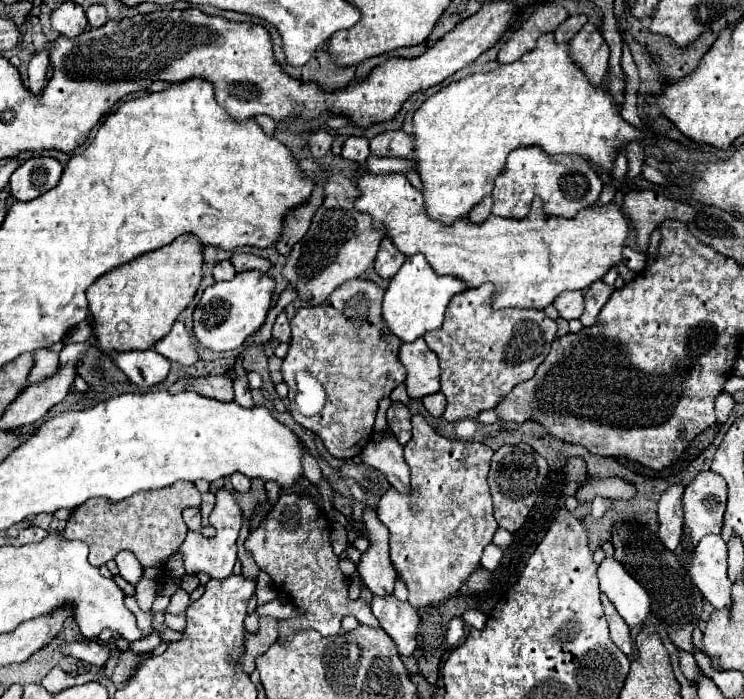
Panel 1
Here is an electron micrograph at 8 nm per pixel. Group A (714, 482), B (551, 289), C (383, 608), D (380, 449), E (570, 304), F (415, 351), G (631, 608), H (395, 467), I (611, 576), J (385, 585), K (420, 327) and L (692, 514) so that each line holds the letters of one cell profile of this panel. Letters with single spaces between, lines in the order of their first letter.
A L
B
C
D H
E
F
G I
J
K

